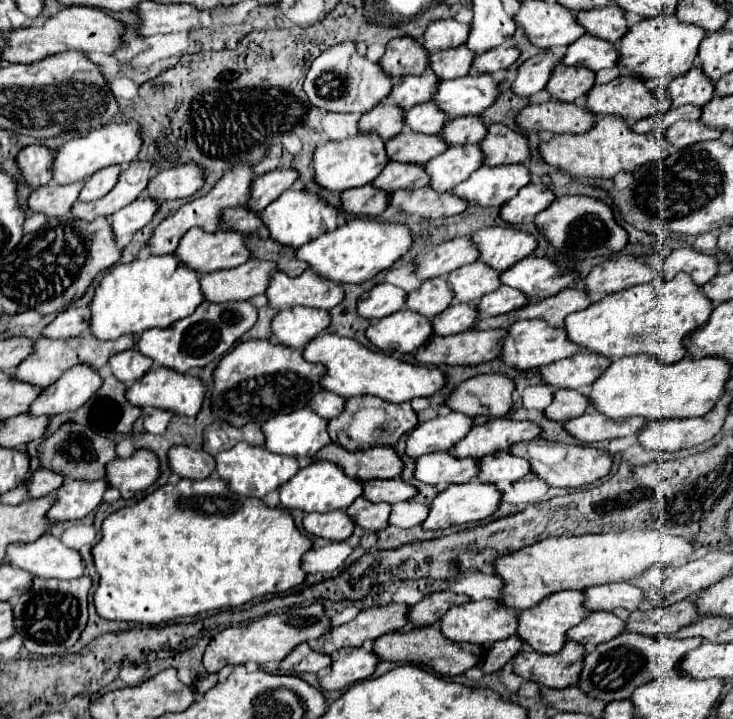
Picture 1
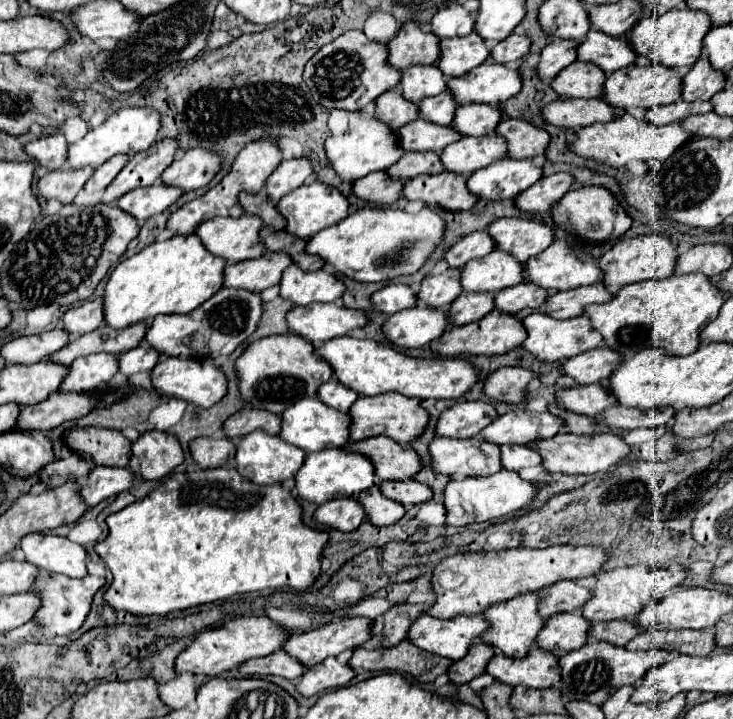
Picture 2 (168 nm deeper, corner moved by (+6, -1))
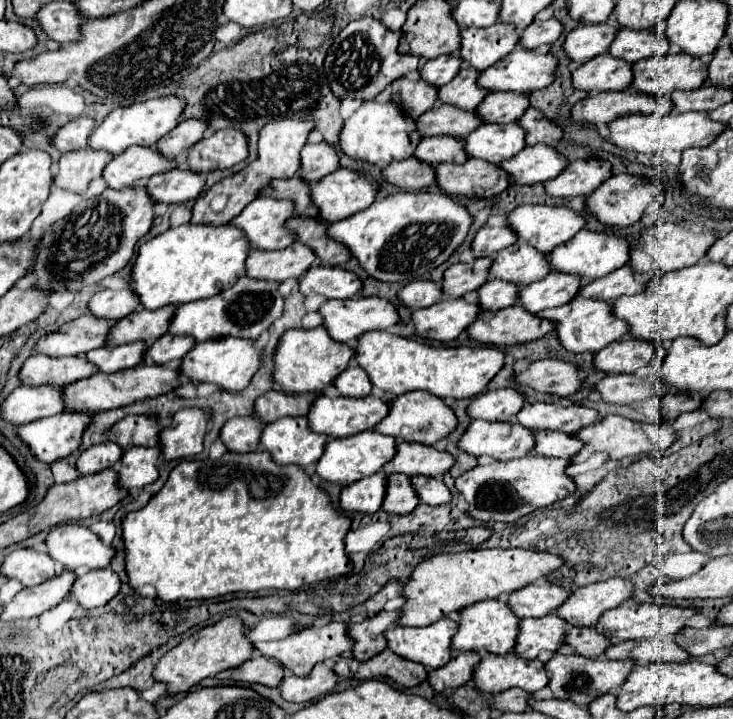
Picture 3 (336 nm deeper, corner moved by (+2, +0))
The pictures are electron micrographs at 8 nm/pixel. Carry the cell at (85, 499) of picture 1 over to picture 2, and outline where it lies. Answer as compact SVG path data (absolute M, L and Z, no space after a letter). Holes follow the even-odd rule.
M96 466L90 470L86 484L80 488L80 498L88 508L94 508L106 498L120 494L122 490L130 488L132 472L128 468L106 468Z

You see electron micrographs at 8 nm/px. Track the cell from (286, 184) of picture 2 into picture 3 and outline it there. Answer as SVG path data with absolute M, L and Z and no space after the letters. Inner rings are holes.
M326 141L322 143L306 143L302 147L302 169L300 175L306 181L320 181L328 173L336 171L340 167L340 157L332 145Z

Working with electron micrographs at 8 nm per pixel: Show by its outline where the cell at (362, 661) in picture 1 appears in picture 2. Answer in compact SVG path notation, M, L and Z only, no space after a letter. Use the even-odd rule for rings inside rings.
M328 656L324 662L306 670L306 674L296 682L302 696L314 696L328 688L340 688L350 684L356 672L348 664L340 664L336 656Z

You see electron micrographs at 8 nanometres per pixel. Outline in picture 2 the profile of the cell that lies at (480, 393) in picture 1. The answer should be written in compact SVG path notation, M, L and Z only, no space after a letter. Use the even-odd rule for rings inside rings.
M498 368L484 382L484 396L488 400L504 404L520 404L524 400L526 386L536 378L530 370L524 368Z

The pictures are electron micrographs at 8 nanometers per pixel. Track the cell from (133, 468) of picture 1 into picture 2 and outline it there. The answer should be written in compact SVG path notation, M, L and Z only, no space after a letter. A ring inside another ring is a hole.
M144 432L132 444L128 468L142 480L162 480L184 462L184 452L178 440L168 432Z

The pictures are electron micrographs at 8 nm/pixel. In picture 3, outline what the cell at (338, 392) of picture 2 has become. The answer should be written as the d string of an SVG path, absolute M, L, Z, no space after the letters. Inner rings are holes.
M352 365L342 375L338 375L334 385L344 397L366 397L372 391L368 373L364 373L364 369L360 369L358 365Z

